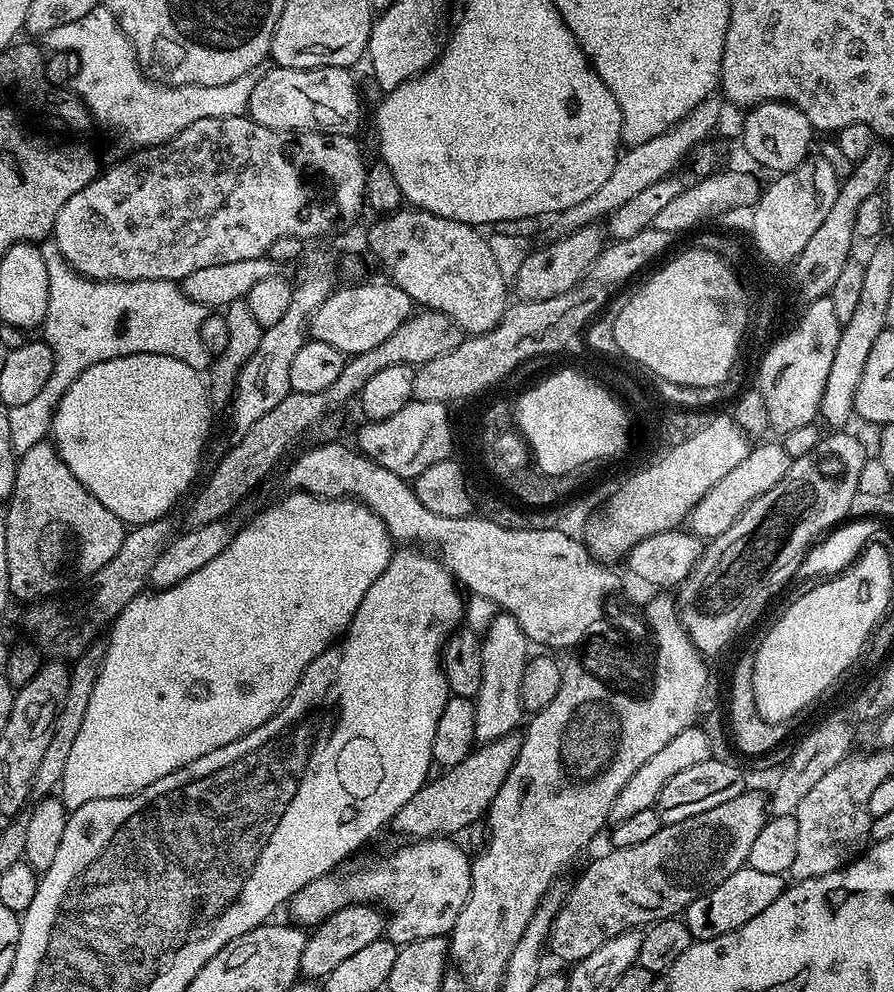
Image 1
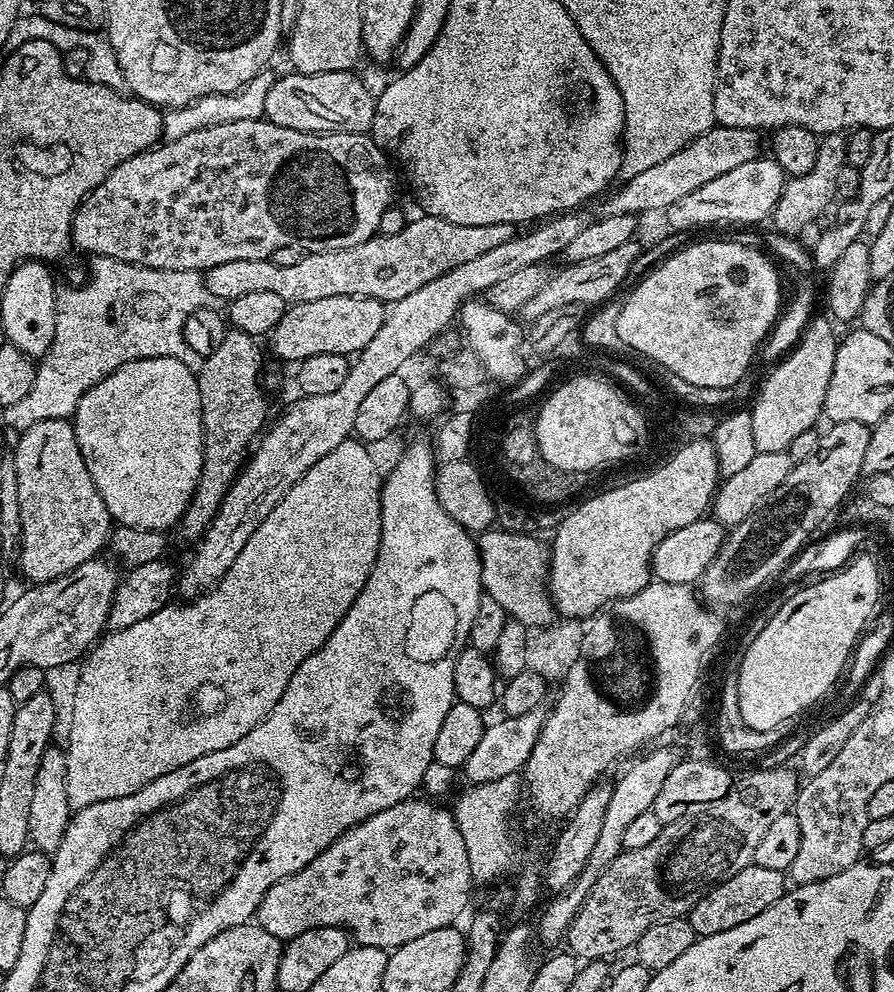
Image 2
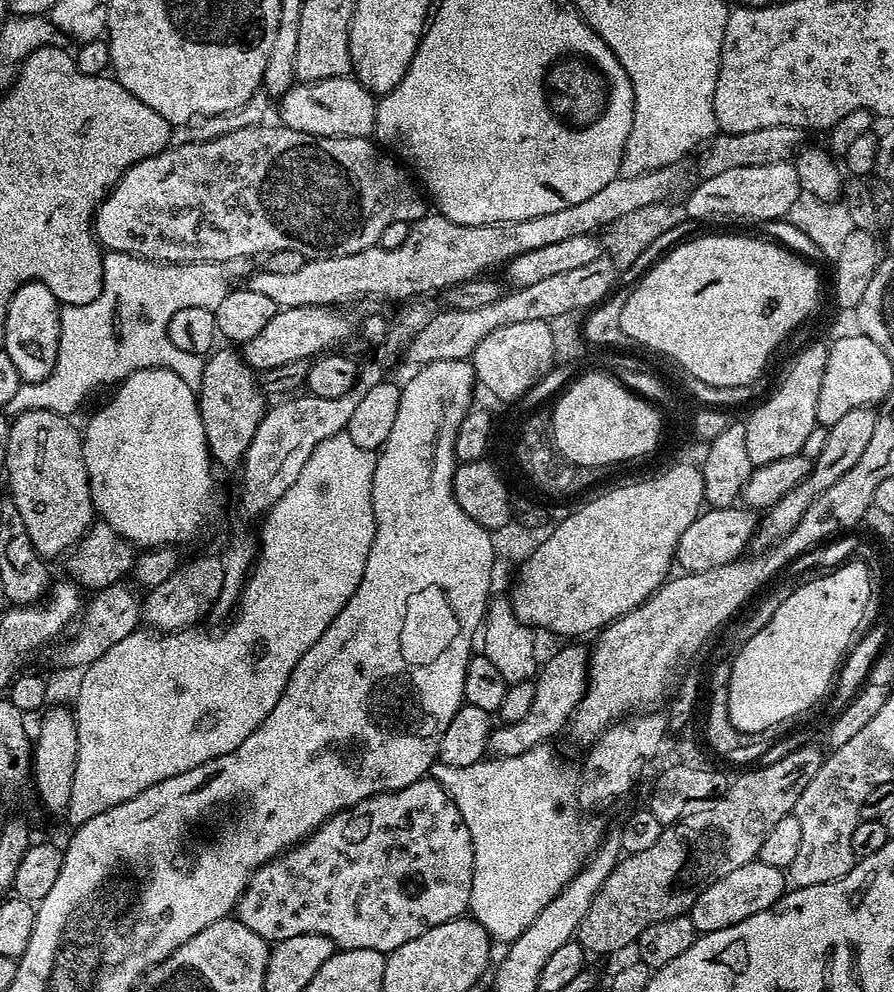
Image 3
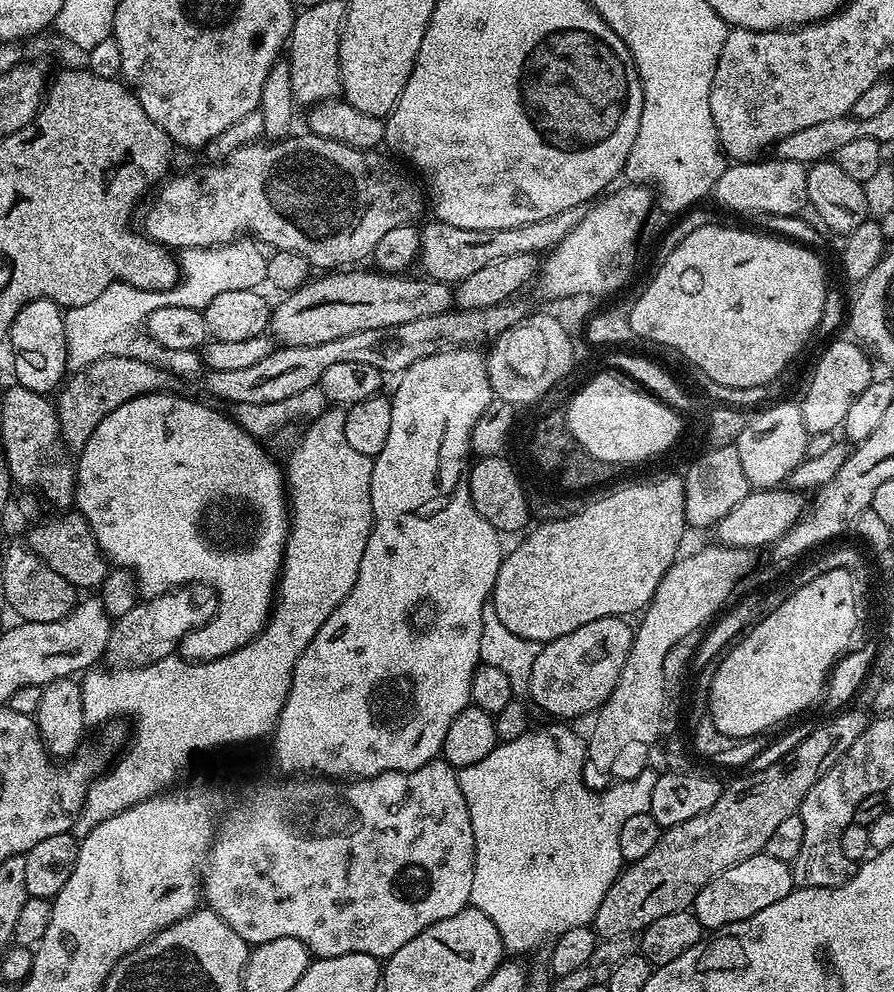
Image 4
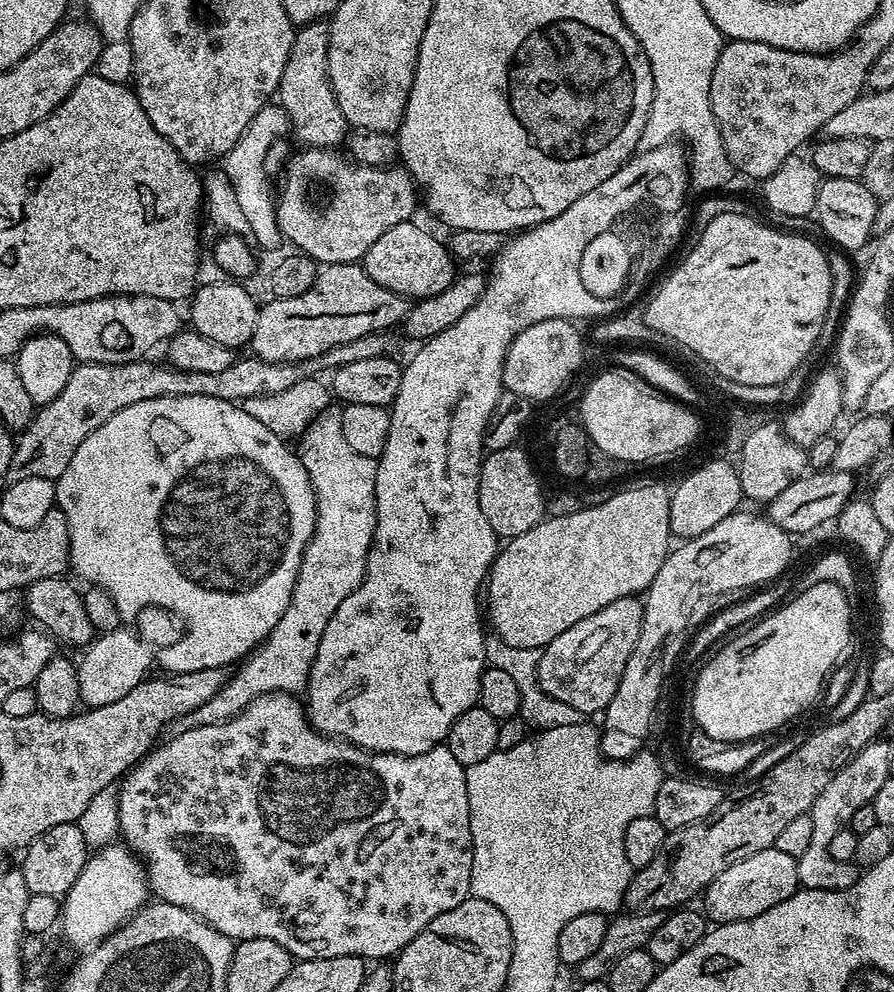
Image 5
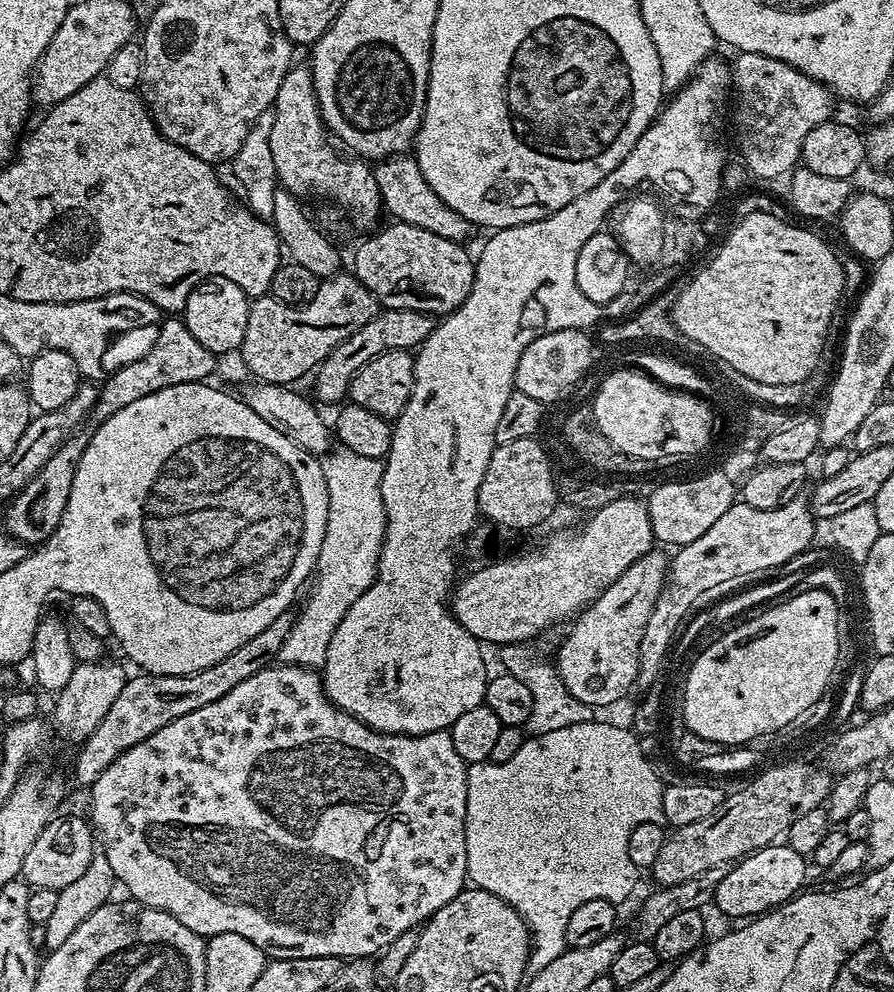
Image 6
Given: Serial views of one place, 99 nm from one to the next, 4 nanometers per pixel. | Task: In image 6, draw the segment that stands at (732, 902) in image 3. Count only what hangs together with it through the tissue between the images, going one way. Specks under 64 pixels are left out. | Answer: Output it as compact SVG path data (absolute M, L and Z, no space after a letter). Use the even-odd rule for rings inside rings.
M786 842L768 844L765 848L760 848L757 852L752 852L749 856L735 861L725 871L722 882L718 882L714 908L717 908L724 916L744 916L740 918L762 916L774 908L779 908L781 904L791 900L792 897L800 895L805 887L804 879L808 876L808 868L810 869L810 864L806 857L798 854L798 850L794 850Z

